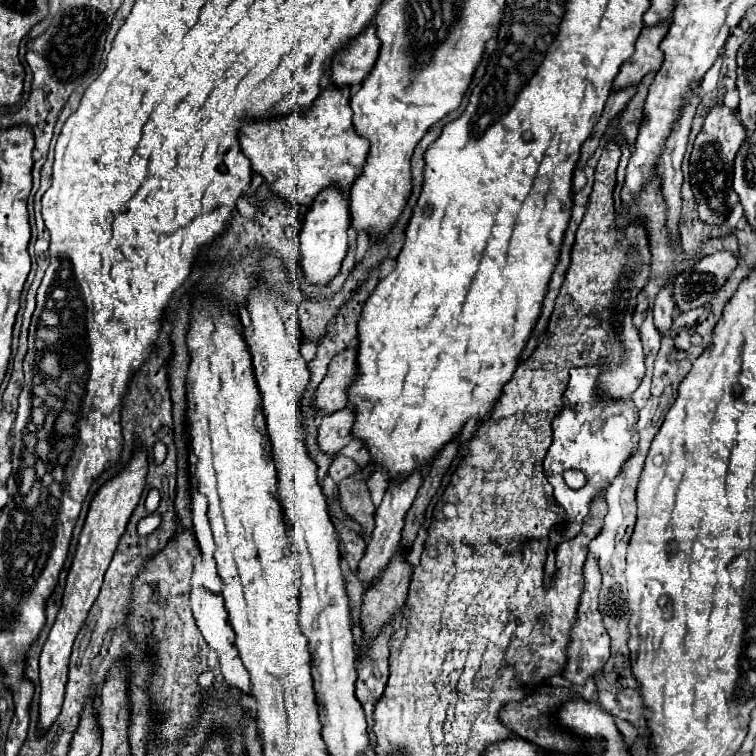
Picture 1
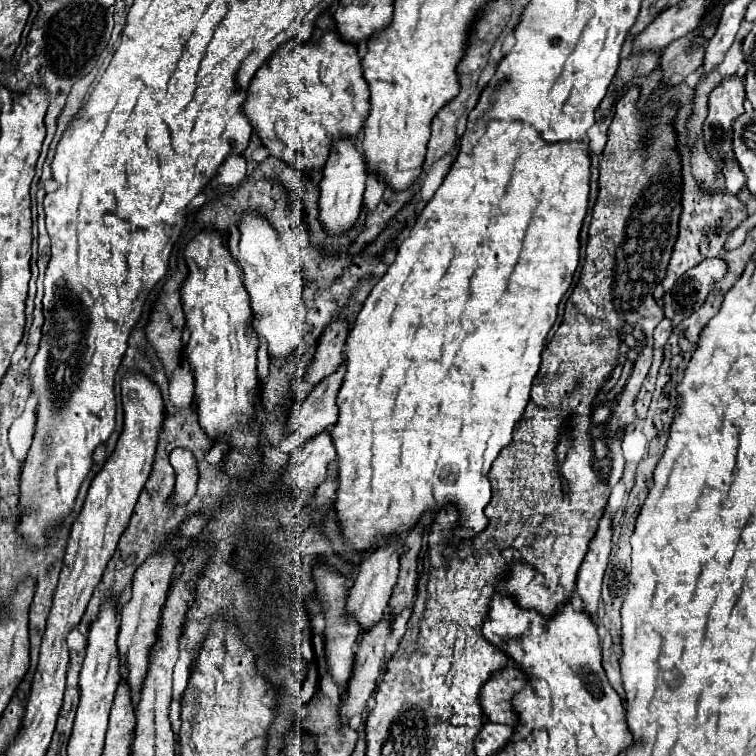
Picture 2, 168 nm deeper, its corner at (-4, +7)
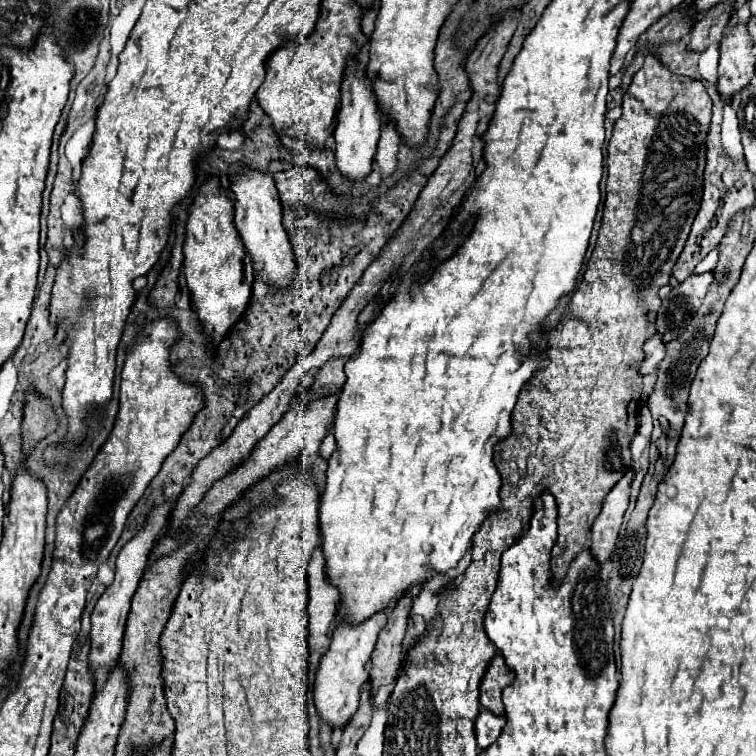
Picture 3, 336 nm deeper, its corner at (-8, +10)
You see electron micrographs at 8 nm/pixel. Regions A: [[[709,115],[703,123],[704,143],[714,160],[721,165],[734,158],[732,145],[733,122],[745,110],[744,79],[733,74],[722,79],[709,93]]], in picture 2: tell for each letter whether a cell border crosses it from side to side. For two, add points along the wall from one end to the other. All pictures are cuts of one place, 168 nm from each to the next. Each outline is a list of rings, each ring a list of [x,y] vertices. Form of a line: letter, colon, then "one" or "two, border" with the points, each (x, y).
A: one

